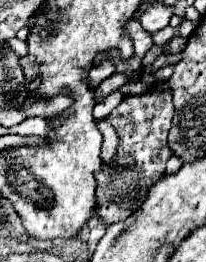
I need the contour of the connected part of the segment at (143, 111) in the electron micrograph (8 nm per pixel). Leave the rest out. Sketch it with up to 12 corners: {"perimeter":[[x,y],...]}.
{"perimeter":[[154,85],[108,115],[116,165],[98,173],[98,213],[122,221],[162,177],[170,87]]}

